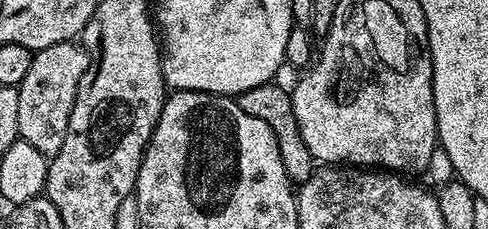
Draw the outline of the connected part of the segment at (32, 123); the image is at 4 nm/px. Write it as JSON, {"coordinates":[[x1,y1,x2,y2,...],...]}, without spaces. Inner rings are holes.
{"coordinates":[[79,42,50,45,50,49,33,54,30,69,16,88,18,136,34,145,34,149,38,149,38,153,42,153,49,161,58,153,58,149,62,149,62,141,66,141,66,129,70,125,70,113,74,109,78,85,89,62,88,52]]}

